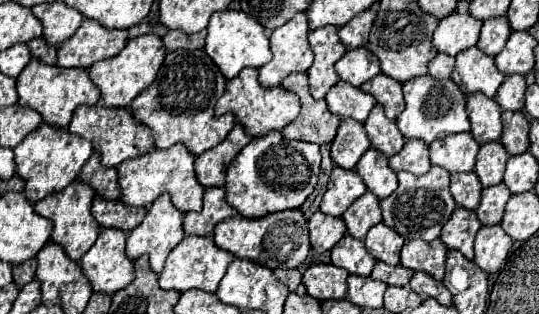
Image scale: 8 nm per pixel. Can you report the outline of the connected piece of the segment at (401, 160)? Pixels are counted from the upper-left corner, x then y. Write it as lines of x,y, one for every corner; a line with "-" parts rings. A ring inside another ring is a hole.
416,138
406,140
404,148
394,158
390,158
390,168
394,172
408,170
408,172
420,176
420,174
426,174
430,170
430,166
432,166
430,148
428,148
428,144
424,144
422,140
416,140

